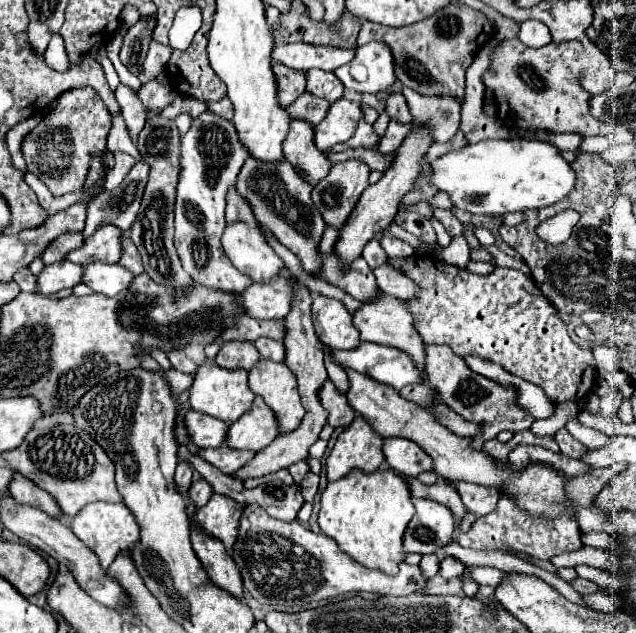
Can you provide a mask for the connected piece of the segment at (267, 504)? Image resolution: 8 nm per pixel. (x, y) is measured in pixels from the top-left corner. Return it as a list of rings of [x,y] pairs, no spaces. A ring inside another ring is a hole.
[[[279,480],[259,484],[253,490],[241,490],[239,494],[243,504],[259,504],[271,518],[293,522],[299,508],[303,506],[303,496],[299,492],[299,486],[287,486]]]

